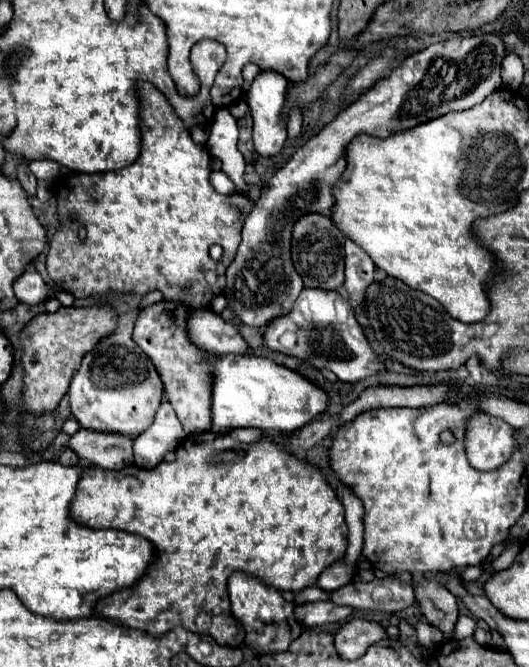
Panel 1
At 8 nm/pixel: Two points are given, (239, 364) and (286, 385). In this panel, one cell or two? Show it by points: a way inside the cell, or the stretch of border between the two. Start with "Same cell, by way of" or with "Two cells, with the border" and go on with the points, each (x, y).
Same cell, by way of (262, 373)

